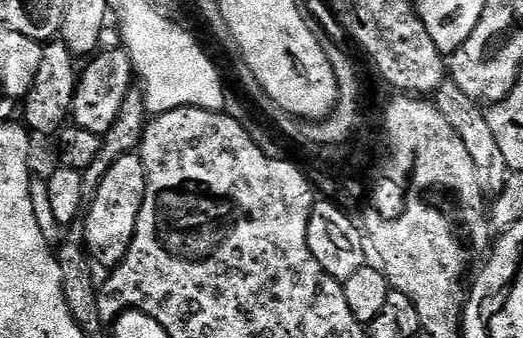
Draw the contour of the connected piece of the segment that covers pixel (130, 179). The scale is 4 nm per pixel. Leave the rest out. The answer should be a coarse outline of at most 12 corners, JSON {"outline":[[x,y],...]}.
{"outline":[[140,154],[107,169],[84,212],[85,249],[123,261],[145,200]]}

